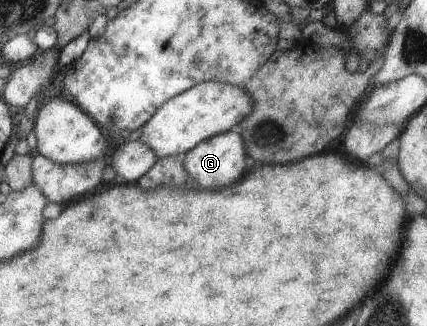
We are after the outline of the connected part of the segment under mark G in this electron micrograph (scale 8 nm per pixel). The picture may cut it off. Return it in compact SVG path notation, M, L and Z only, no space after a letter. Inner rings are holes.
M233 132L211 137L195 145L193 149L182 156L186 173L190 178L193 177L197 181L197 185L203 189L221 189L221 187L227 187L227 185L239 181L247 171L245 162L247 157L245 141L241 139L241 135Z

